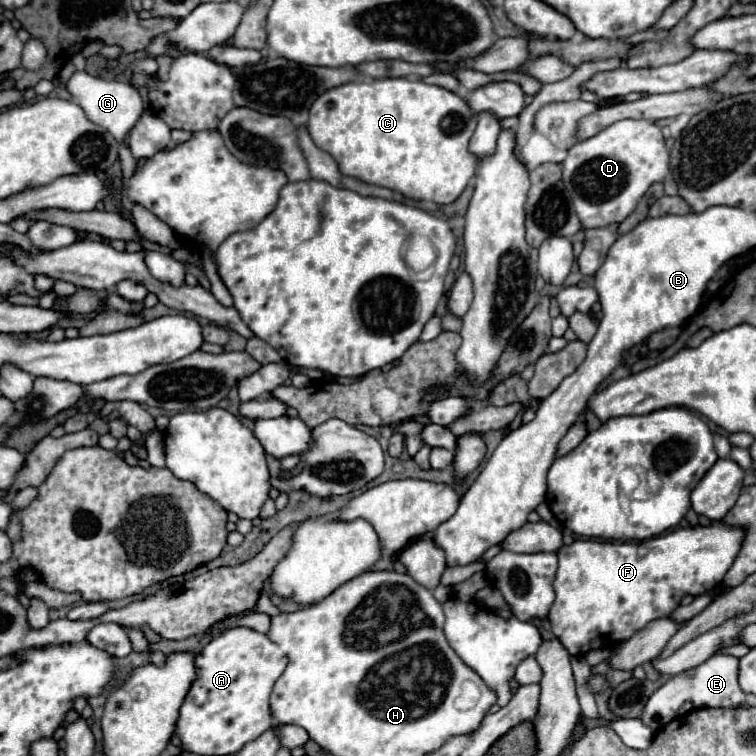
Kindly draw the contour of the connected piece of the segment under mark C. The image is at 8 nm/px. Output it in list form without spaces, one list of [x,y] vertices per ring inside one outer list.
[[[408,78],[348,82],[336,90],[328,90],[312,104],[308,122],[310,138],[336,160],[344,176],[390,188],[412,200],[430,200],[436,204],[452,204],[474,176],[476,154],[468,150],[474,128],[476,116],[460,96],[446,88]]]

